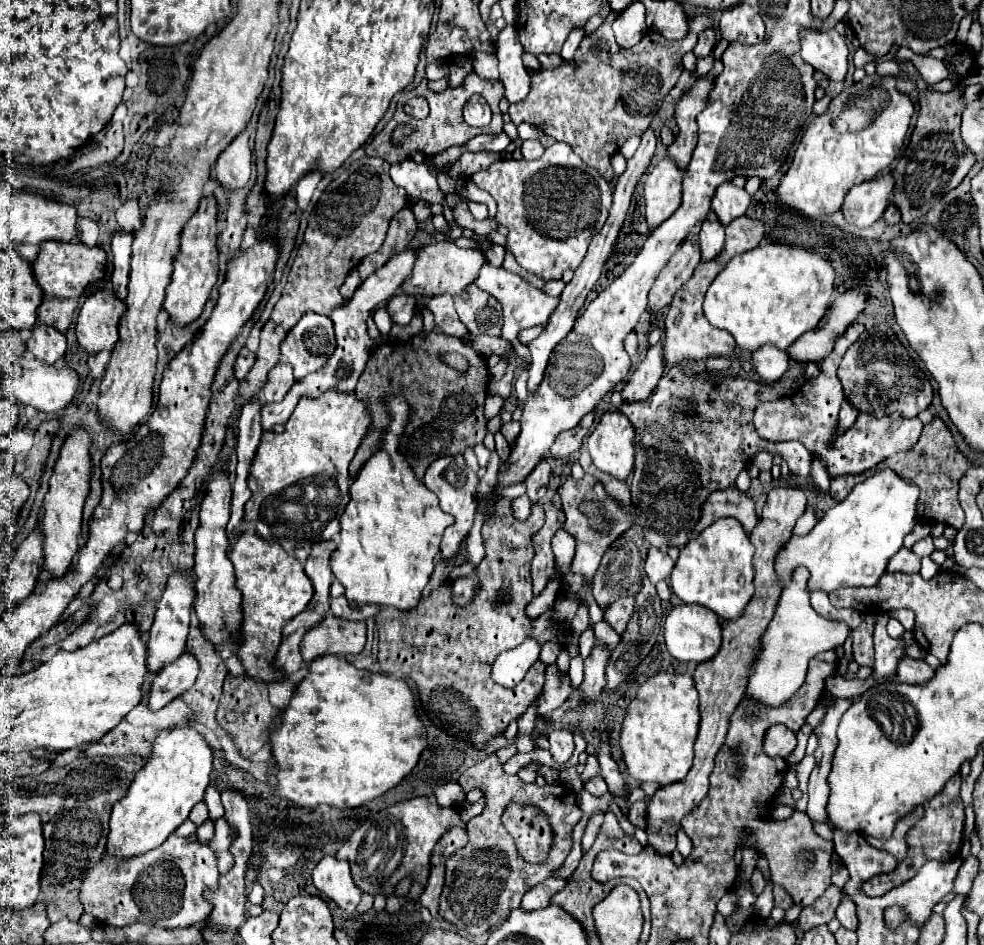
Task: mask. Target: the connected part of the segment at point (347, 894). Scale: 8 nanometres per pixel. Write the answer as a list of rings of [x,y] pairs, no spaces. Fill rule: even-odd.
[[[325,856],[319,860],[313,870],[313,884],[347,914],[353,914],[361,900],[361,890],[351,878],[349,862],[337,860],[335,856]]]

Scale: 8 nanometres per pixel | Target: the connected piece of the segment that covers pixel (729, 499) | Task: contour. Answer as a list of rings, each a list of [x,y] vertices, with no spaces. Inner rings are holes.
[[[727,488],[727,490],[717,490],[713,492],[701,506],[701,518],[697,526],[693,528],[693,536],[705,530],[709,524],[713,524],[719,518],[733,516],[737,518],[747,532],[751,532],[757,524],[757,514],[755,514],[755,504],[751,498],[747,498],[743,492],[737,488]]]

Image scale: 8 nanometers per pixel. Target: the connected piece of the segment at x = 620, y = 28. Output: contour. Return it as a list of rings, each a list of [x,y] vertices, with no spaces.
[[[633,2],[623,14],[619,14],[613,22],[615,40],[623,48],[635,46],[647,32],[645,24],[645,6],[641,2]]]

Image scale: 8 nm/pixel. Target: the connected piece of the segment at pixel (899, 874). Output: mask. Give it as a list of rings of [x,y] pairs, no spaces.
[[[957,774],[953,780],[949,780],[949,784],[945,784],[945,792],[941,792],[941,796],[935,796],[933,800],[929,800],[929,804],[925,804],[925,816],[909,830],[909,852],[905,860],[891,874],[879,874],[863,882],[863,890],[867,892],[867,896],[883,896],[887,890],[911,880],[927,860],[957,858],[963,836],[961,832],[965,828],[965,812],[963,812],[963,800],[959,796],[959,788],[961,788],[961,778]]]

